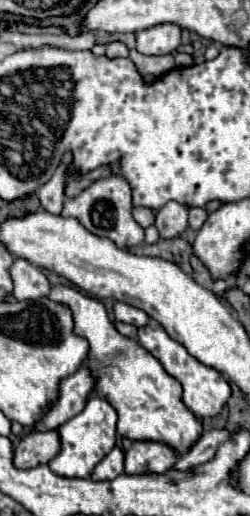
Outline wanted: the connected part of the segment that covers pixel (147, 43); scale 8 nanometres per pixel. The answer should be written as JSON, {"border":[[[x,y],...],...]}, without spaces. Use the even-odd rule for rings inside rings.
{"border":[[[173,23],[157,25],[137,33],[137,51],[143,55],[175,53],[181,45],[181,29]]]}

